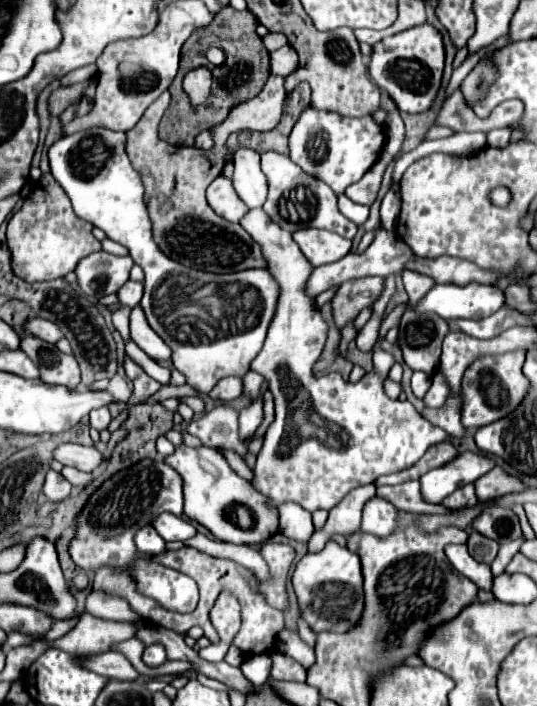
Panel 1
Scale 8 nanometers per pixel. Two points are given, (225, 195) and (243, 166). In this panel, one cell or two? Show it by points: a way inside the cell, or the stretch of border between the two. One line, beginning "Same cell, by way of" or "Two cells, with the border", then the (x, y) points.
Two cells, with the border (231, 178), (231, 180), (233, 181), (234, 189), (238, 194), (238, 197), (242, 199), (242, 201), (246, 204), (246, 207), (249, 210)

